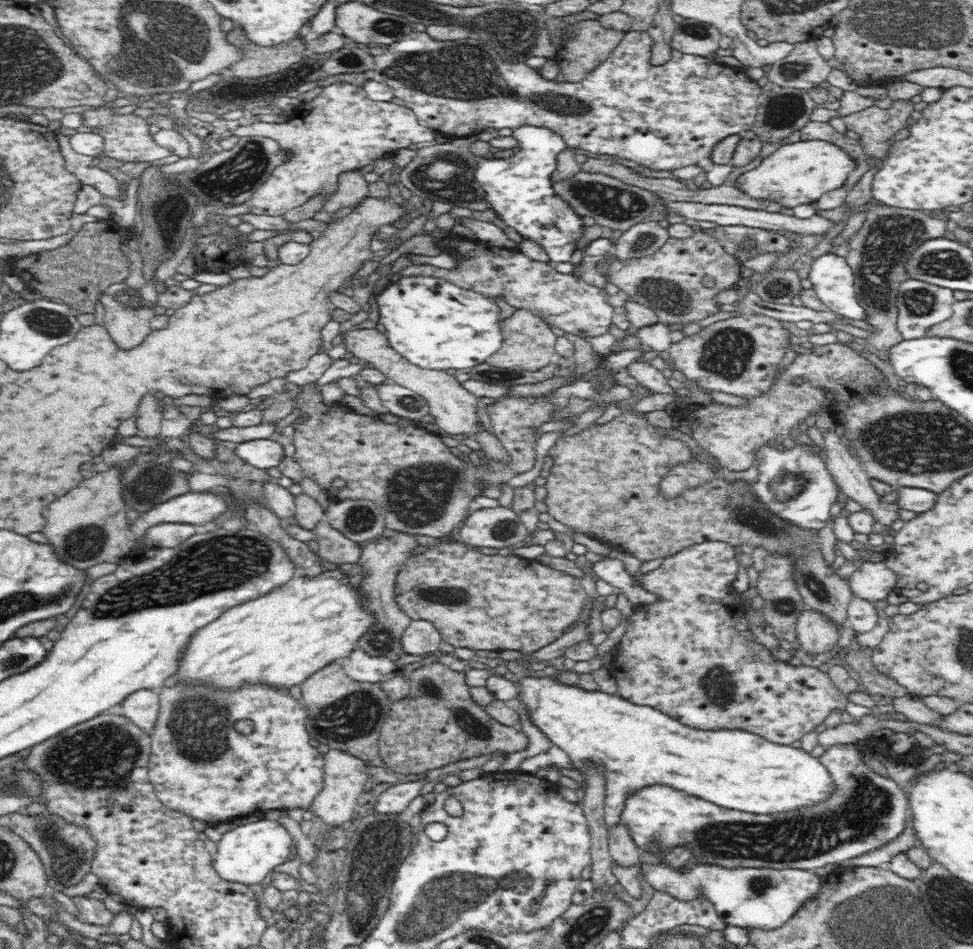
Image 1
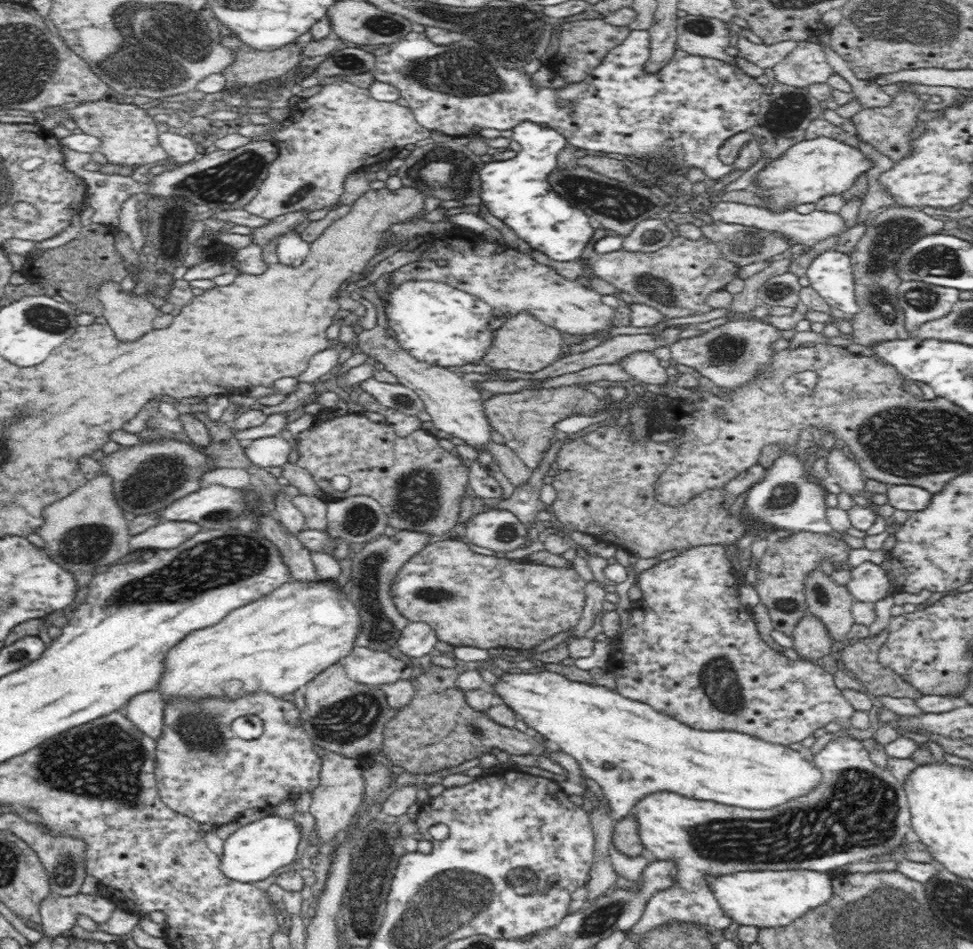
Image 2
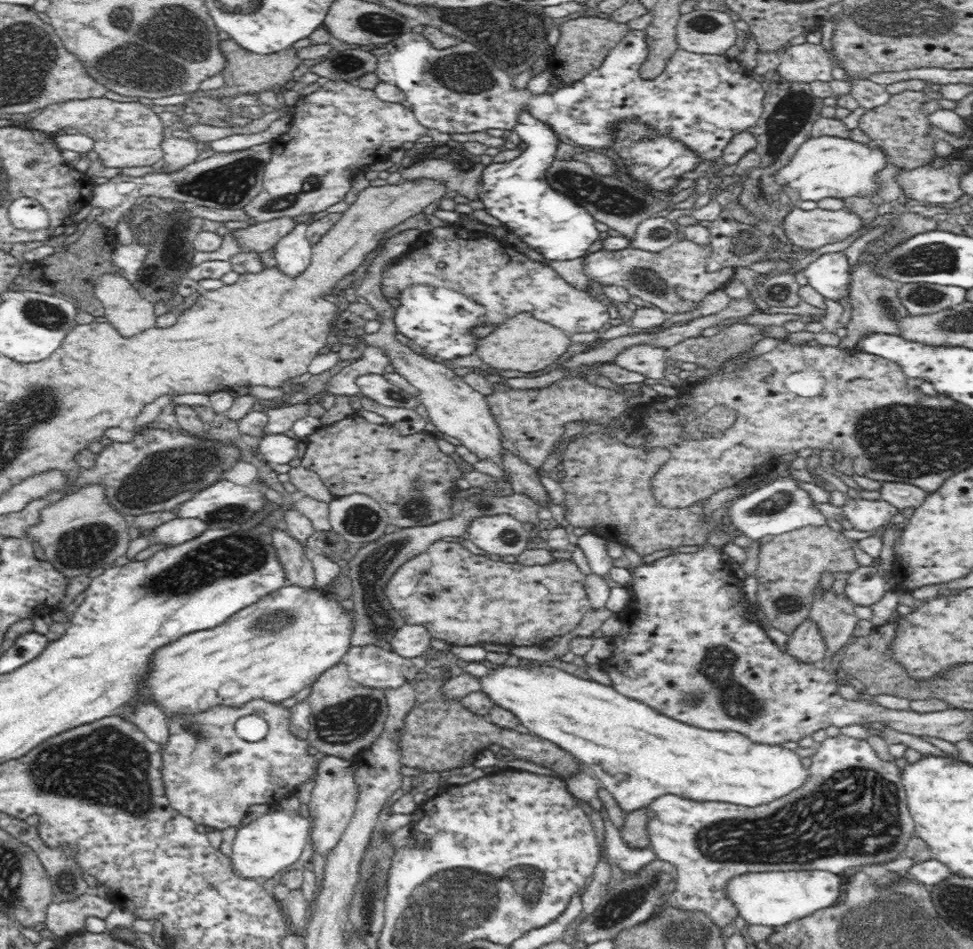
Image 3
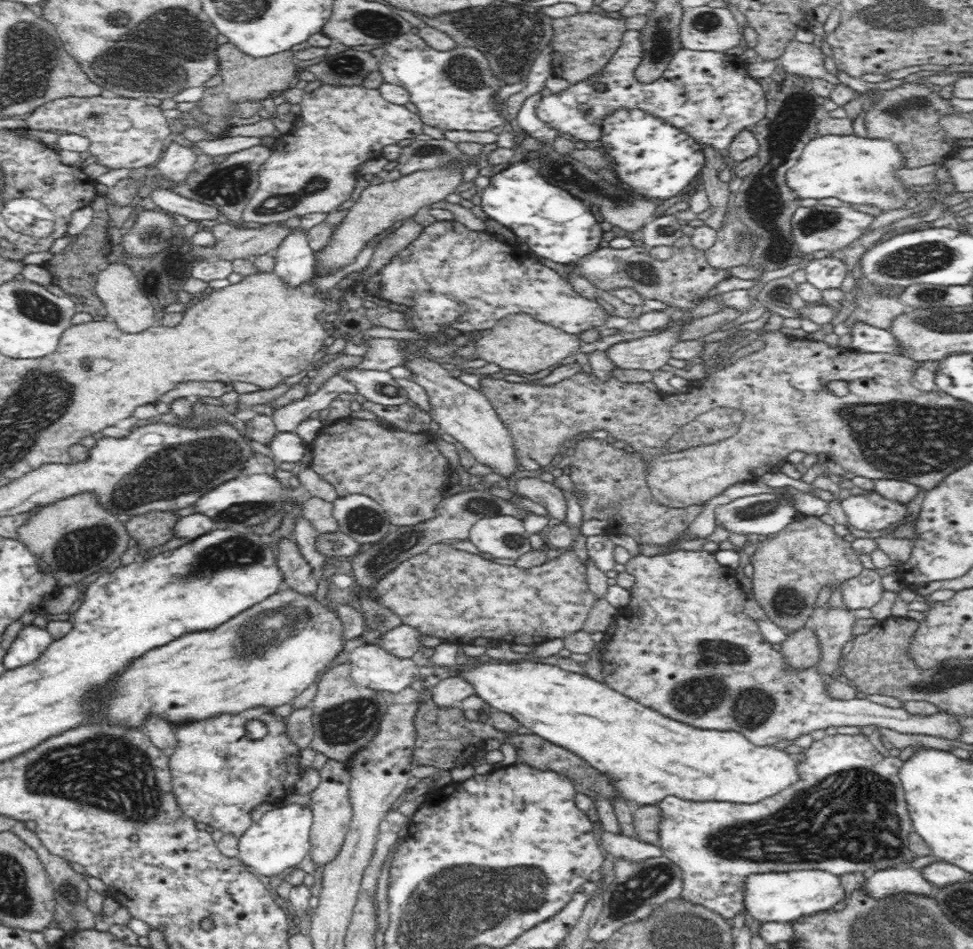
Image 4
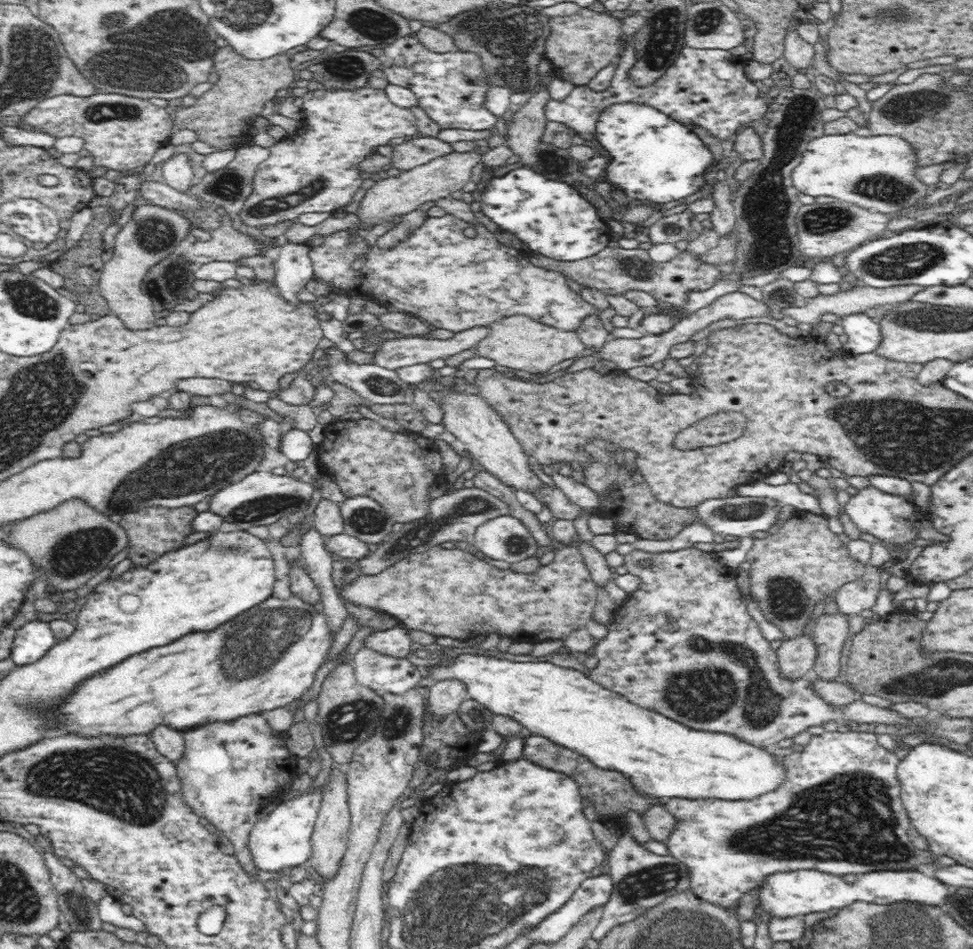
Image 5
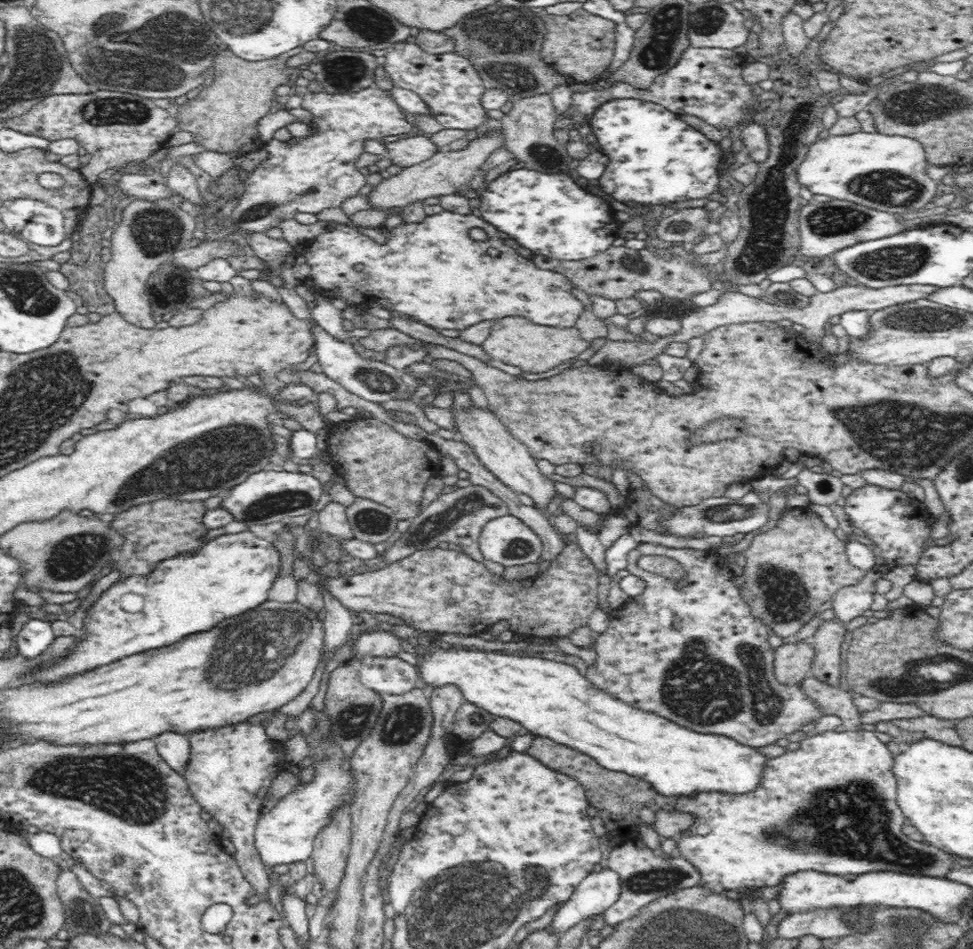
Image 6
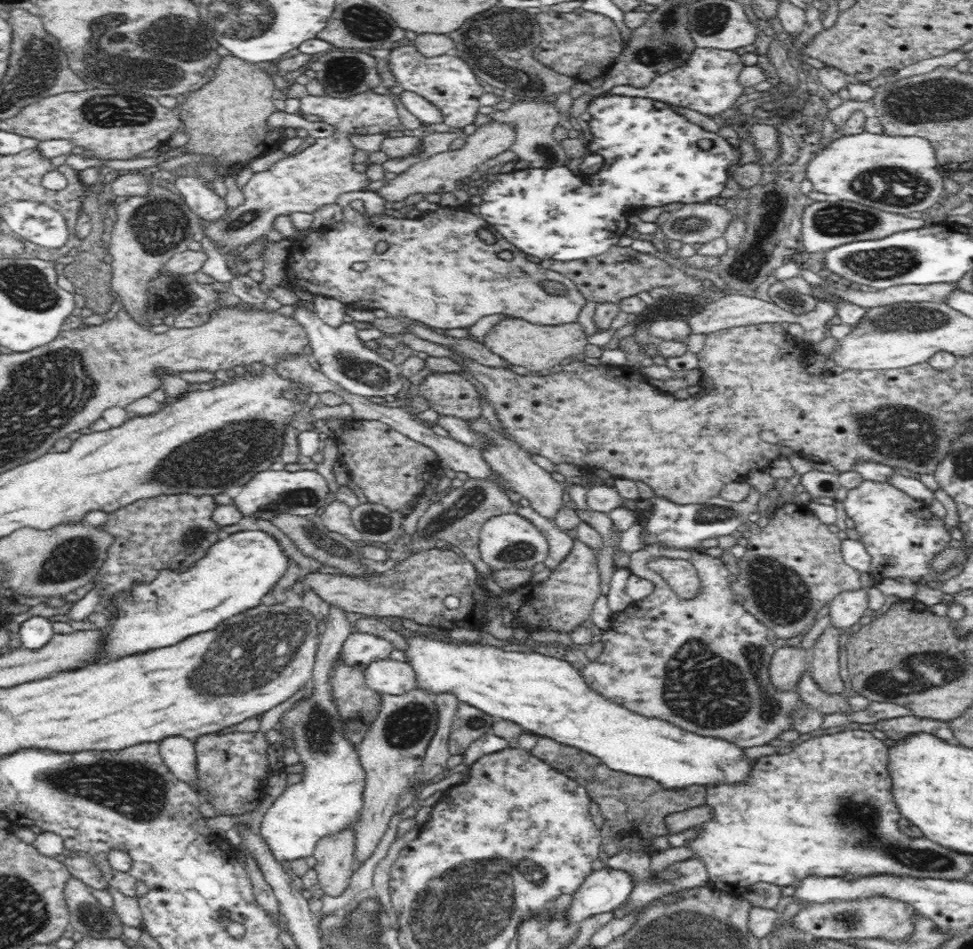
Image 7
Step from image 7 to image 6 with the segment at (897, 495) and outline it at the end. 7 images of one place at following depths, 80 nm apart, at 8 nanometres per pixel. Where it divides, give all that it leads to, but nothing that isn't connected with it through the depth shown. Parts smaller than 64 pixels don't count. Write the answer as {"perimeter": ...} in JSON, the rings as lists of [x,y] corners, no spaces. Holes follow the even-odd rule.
{"perimeter":[[[866,484],[853,490],[843,507],[850,521],[862,534],[870,539],[874,546],[869,546],[875,557],[877,572],[890,572],[897,566],[917,567],[917,562],[928,548],[935,545],[935,539],[928,544],[933,524],[936,521],[924,509],[924,503],[908,498],[902,491],[890,491],[876,485]]]}

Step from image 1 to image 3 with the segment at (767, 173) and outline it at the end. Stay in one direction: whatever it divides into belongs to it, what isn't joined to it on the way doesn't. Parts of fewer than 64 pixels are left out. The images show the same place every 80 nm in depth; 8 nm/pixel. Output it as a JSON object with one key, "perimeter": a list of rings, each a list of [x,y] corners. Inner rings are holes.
{"perimeter":[[[827,135],[806,140],[793,154],[792,160],[773,174],[773,178],[778,184],[794,188],[802,200],[819,201],[830,197],[844,200],[865,196],[871,199],[882,192],[877,174],[888,164],[892,164],[888,153],[874,144]]]}

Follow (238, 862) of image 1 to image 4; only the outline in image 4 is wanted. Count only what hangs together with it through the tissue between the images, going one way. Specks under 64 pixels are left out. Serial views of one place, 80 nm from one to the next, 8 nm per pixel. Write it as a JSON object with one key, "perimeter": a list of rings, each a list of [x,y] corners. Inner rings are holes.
{"perimeter":[[[311,802],[306,806],[291,803],[267,811],[258,822],[253,822],[239,838],[238,859],[246,869],[264,876],[280,874],[286,868],[300,864],[310,853],[309,839],[313,823]]]}

